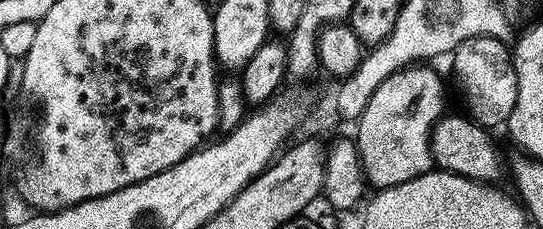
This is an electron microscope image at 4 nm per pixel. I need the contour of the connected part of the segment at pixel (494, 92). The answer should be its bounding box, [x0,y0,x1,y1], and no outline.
[452,35,519,129]

